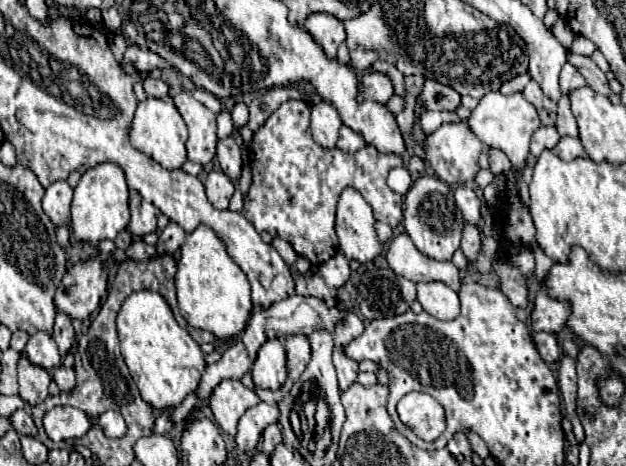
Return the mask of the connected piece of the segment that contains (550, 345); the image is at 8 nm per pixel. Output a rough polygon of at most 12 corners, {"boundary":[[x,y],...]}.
{"boundary":[[535,334],[535,346],[547,364],[561,358],[555,334]]}

